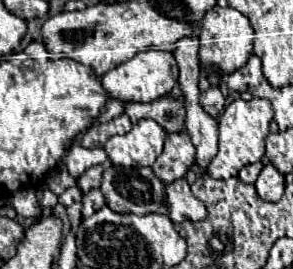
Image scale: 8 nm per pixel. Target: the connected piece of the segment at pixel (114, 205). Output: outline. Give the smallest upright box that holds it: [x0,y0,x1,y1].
[101,164,165,214]

